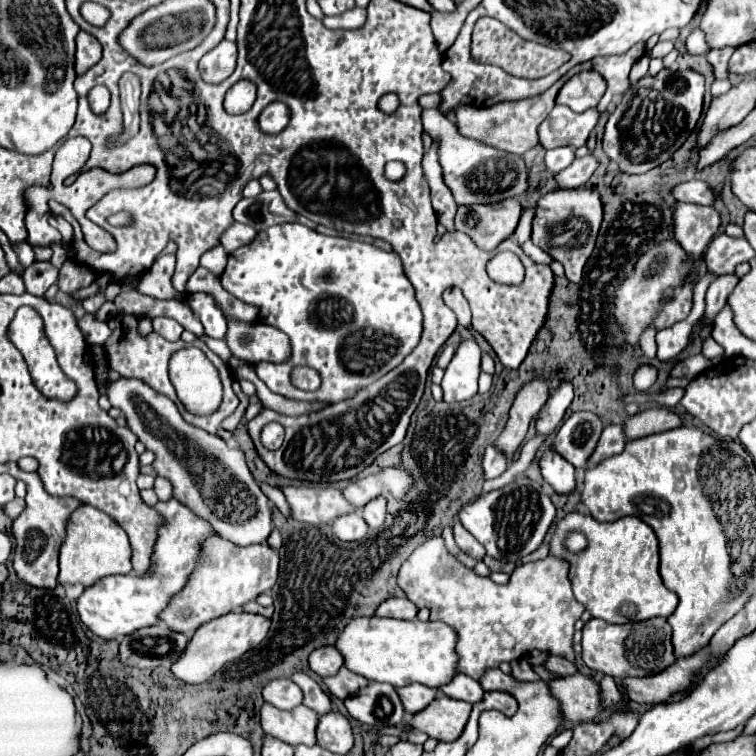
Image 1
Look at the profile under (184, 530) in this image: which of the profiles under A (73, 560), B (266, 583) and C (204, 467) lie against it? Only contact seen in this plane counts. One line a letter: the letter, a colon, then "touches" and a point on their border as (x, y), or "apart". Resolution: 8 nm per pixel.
A: touches (109, 575)
B: touches (187, 577)
C: touches (195, 514)

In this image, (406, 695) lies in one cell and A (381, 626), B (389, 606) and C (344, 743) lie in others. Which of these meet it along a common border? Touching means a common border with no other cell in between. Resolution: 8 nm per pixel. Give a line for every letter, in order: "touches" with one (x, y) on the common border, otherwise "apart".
A: touches (418, 682)
B: apart
C: apart

